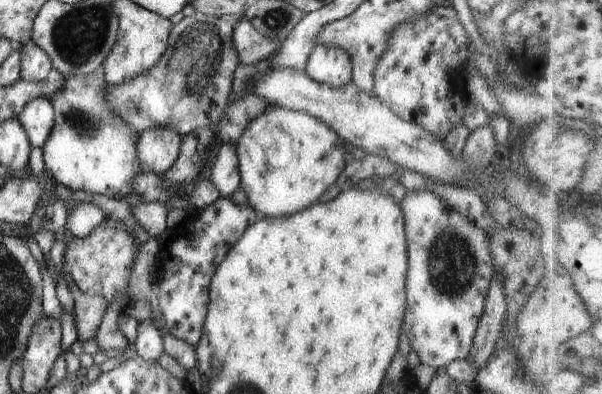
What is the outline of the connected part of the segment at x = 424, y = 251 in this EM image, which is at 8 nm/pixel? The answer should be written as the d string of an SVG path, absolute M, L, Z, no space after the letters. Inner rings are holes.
M406 190L400 200L406 242L407 270L405 274L406 310L401 330L420 364L433 369L444 368L454 360L465 360L474 342L474 334L482 316L490 278L492 258L486 232L451 208L431 190Z

